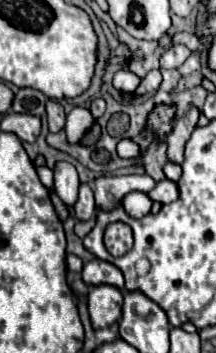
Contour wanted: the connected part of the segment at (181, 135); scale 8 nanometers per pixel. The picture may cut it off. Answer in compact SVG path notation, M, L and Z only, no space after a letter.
M192 108L184 118L176 120L172 132L168 134L166 144L168 144L168 158L172 162L182 164L182 160L184 160L184 146L190 140L194 128L198 126L198 116L200 116L200 112L196 108Z

